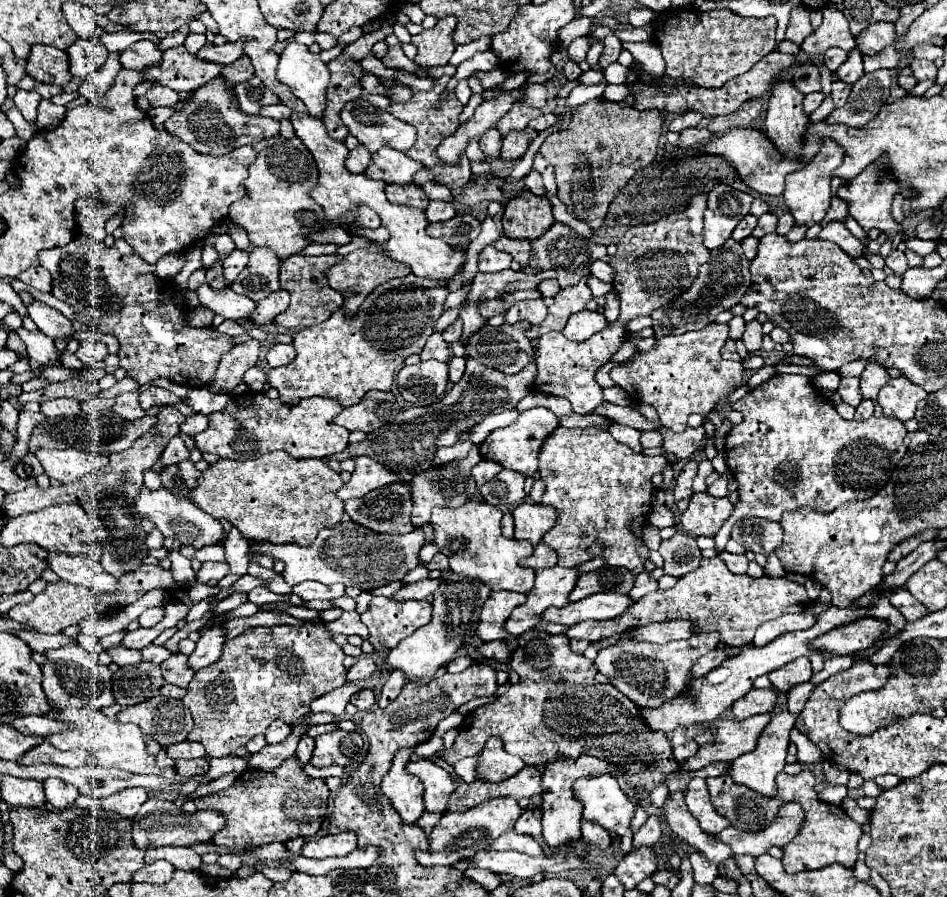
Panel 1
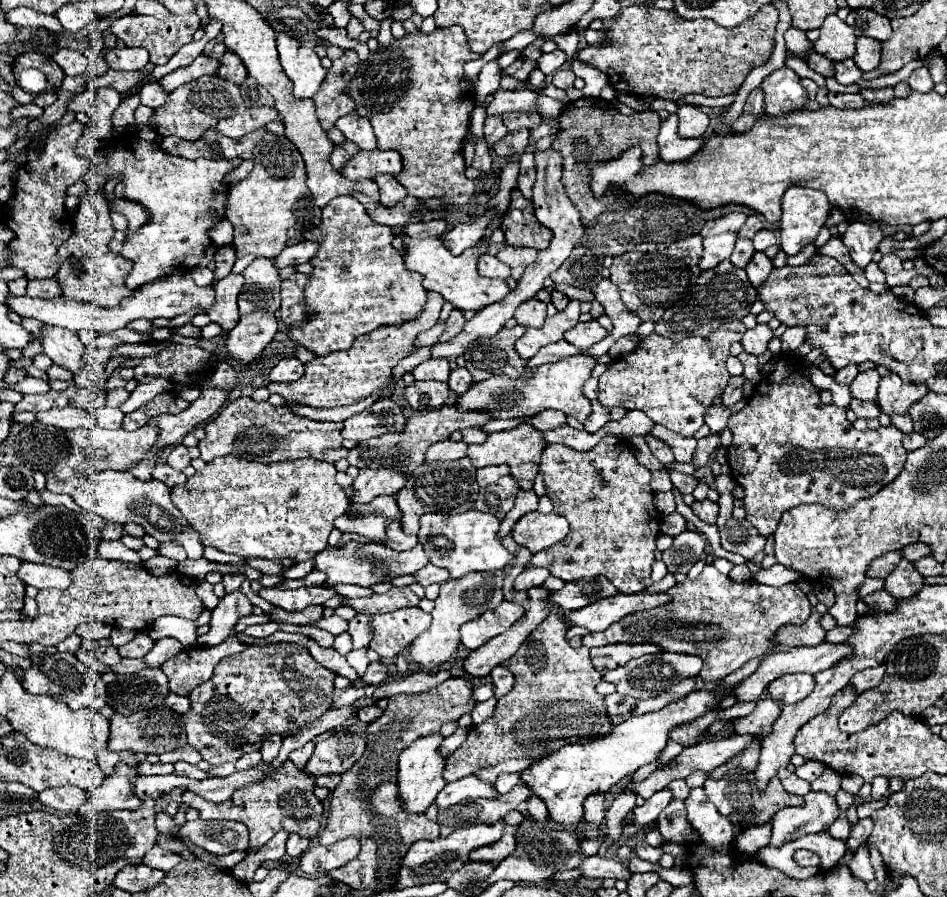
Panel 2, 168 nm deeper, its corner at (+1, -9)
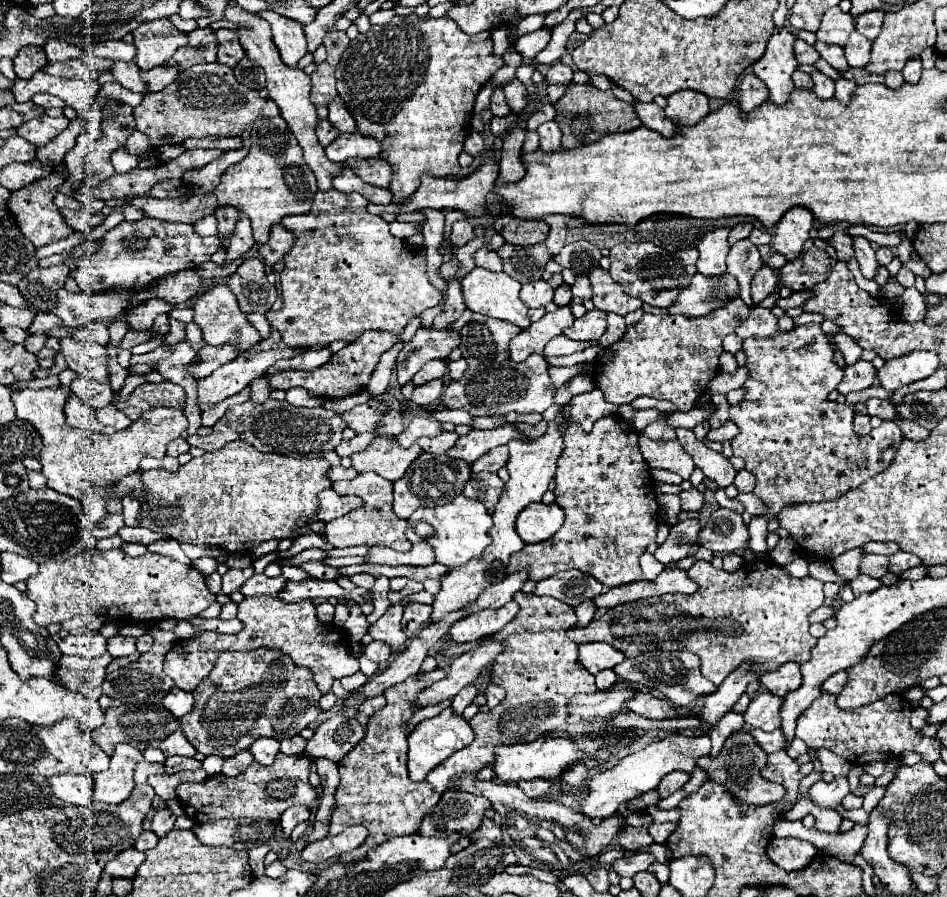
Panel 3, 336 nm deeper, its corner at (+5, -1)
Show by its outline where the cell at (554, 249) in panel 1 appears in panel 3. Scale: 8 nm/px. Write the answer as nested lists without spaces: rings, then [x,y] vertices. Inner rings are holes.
[[[578,240],[578,242],[566,244],[560,250],[560,254],[554,256],[554,262],[558,262],[562,268],[574,270],[576,274],[588,276],[594,268],[598,268],[600,258],[602,258],[602,254],[594,244],[590,244],[586,240]]]

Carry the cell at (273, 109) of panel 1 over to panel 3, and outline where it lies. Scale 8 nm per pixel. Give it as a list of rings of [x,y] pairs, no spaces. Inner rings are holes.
[[[196,64],[180,72],[178,78],[160,92],[144,96],[142,104],[134,108],[136,130],[148,134],[154,146],[180,144],[186,138],[206,136],[240,136],[248,124],[260,118],[266,98],[258,90],[250,90],[234,78],[230,66]]]

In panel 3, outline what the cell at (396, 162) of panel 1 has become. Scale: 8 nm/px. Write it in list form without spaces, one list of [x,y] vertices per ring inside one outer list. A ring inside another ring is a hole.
[[[342,132],[328,148],[326,156],[332,162],[346,162],[348,158],[382,158],[382,146],[374,138],[362,136],[360,132]]]

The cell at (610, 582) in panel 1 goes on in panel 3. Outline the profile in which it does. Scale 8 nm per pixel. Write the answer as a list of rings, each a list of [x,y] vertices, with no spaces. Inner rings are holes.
[[[568,570],[540,580],[534,590],[534,594],[538,596],[554,596],[572,608],[576,608],[584,600],[596,598],[602,592],[604,586],[596,578],[590,578],[590,574],[584,574],[580,570]]]

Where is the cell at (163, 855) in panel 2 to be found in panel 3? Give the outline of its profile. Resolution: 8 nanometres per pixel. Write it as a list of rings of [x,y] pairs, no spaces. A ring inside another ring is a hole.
[[[144,830],[142,834],[140,834],[140,838],[136,840],[136,848],[140,850],[140,852],[148,852],[148,850],[152,850],[154,846],[156,846],[156,842],[158,842],[158,836],[154,834],[154,832],[150,832],[150,830]]]

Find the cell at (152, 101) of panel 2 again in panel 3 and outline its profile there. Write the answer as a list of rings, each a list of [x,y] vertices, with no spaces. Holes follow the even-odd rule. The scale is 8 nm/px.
[[[114,62],[112,66],[112,74],[116,76],[116,80],[132,90],[132,92],[140,92],[140,94],[148,94],[148,86],[144,86],[144,80],[140,80],[142,70],[134,64],[134,62]]]

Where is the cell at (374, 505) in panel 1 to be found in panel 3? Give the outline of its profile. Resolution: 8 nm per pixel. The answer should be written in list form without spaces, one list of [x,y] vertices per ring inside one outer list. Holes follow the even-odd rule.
[[[332,488],[320,492],[318,498],[320,498],[320,510],[316,514],[316,520],[324,520],[324,522],[340,518],[340,516],[348,514],[350,510],[356,510],[356,508],[362,506],[362,498],[358,498],[358,496],[340,496]]]

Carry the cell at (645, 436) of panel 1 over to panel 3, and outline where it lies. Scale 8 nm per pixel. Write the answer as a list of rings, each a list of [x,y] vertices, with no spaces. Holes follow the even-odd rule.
[[[652,422],[640,434],[644,434],[646,438],[652,438],[652,440],[672,440],[674,438],[674,428],[670,428],[664,422]]]

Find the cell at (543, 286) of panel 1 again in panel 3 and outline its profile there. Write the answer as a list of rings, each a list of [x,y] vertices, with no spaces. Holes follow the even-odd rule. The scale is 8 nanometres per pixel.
[[[562,284],[562,286],[558,286],[558,288],[554,290],[554,302],[556,302],[558,306],[570,304],[570,300],[572,300],[572,294],[570,294],[570,286],[568,286],[568,284]]]

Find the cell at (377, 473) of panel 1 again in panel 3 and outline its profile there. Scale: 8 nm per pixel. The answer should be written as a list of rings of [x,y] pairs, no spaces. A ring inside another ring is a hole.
[[[386,436],[376,438],[364,452],[352,454],[352,468],[356,472],[376,472],[378,476],[396,482],[404,476],[410,462],[422,454],[420,446],[414,444],[410,448],[396,446]]]

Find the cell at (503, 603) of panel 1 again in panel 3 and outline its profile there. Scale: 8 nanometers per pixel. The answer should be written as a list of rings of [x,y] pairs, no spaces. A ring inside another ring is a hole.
[[[514,600],[496,610],[488,608],[468,614],[466,618],[452,624],[450,638],[456,642],[476,642],[482,636],[490,636],[496,630],[502,630],[516,614],[518,614],[518,602]]]

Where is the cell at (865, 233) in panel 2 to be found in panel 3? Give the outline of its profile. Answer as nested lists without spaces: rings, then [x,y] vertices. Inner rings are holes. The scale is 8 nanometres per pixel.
[[[852,236],[852,240],[854,240],[852,242],[854,254],[856,254],[856,260],[860,264],[860,270],[862,270],[864,278],[874,278],[878,262],[876,262],[876,256],[874,256],[874,250],[872,250],[870,242],[864,236]]]

